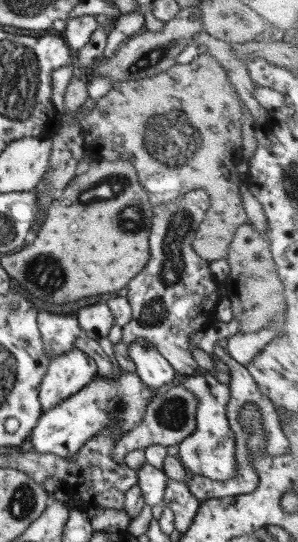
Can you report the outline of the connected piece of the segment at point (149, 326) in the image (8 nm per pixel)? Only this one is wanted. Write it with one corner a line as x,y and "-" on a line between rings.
199,188
153,207
147,263
126,286
125,297
131,308
131,320
122,327
120,342
113,345
114,360
122,371
135,372
128,357
128,347
142,339
152,344
174,370
185,375
194,374
197,365
191,358
188,339
196,331
212,326
215,306
220,299
208,262
200,258
191,245
208,207
209,196

